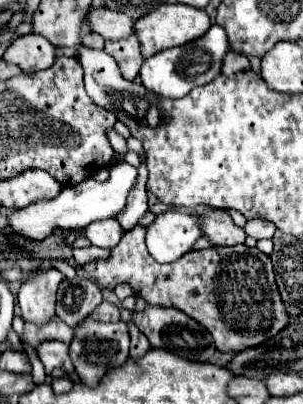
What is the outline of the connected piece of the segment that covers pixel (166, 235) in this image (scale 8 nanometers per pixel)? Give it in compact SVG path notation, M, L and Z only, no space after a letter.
M165 211L155 215L155 221L147 227L145 243L155 261L171 263L189 253L191 245L199 237L201 227L195 215Z

